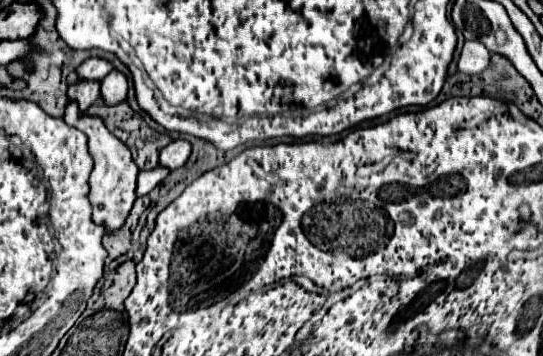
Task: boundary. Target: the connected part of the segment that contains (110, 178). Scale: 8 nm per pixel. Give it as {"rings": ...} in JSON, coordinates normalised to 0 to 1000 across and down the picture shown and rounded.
{"rings":[[[149,326],[138,360],[160,376],[164,427],[175,455],[168,500],[164,500],[164,528],[168,528],[164,562],[171,567],[171,624],[179,624],[182,635],[193,635],[193,657],[208,657],[230,629],[245,584],[245,567],[252,562],[249,528],[252,528],[256,472],[245,461],[238,416],[223,393],[215,393],[201,365],[193,365],[193,348],[186,343],[186,331]]]}

